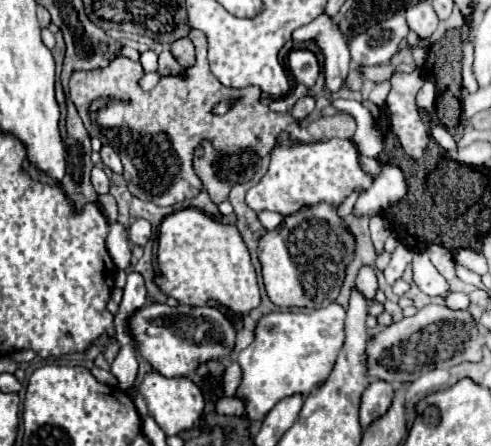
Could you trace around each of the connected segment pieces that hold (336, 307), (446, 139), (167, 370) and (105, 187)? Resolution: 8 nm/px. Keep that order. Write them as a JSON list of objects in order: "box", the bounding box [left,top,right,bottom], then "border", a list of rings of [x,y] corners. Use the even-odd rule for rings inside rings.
[{"box":[237,302,345,418],"border":[[[331,302],[327,308],[319,308],[311,314],[303,312],[277,312],[261,318],[255,330],[255,340],[239,352],[239,364],[243,370],[243,382],[237,390],[247,402],[247,418],[263,418],[275,402],[295,392],[309,396],[331,372],[335,364],[339,346],[345,340],[345,308],[337,302]]]},{"box":[431,126,457,152],"border":[[[433,126],[431,128],[431,136],[437,140],[437,144],[441,146],[441,148],[445,148],[447,152],[455,152],[457,150],[457,144],[455,144],[455,140],[453,140],[453,136],[443,128],[443,126]]]},{"box":[131,304,237,378],"border":[[[147,304],[131,318],[131,334],[139,346],[139,354],[153,366],[155,372],[165,378],[191,376],[201,364],[211,360],[229,362],[237,330],[229,318],[211,306],[167,306],[167,304]]]},{"box":[91,168,109,194],"border":[[[93,168],[93,172],[91,172],[91,182],[93,182],[93,186],[95,186],[95,190],[99,192],[99,194],[107,194],[109,192],[109,178],[107,178],[107,174],[101,170],[101,168]]]}]

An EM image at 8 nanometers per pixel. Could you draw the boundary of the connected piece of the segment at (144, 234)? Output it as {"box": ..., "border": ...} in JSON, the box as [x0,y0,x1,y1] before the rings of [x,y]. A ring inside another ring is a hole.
{"box":[129,220,151,246],"border":[[[137,220],[135,224],[129,226],[129,240],[137,246],[145,246],[151,238],[151,222],[147,220]]]}

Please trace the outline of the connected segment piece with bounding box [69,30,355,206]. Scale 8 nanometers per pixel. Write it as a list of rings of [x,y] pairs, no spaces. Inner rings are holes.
[[[191,30],[189,38],[195,46],[195,64],[187,68],[183,74],[177,76],[161,76],[159,84],[145,92],[139,88],[139,76],[143,68],[139,62],[133,62],[129,58],[115,58],[109,62],[109,66],[99,68],[99,70],[89,70],[89,72],[75,72],[69,88],[71,88],[71,100],[77,106],[83,124],[87,126],[87,132],[91,136],[97,136],[103,144],[117,148],[117,154],[123,162],[123,176],[127,180],[127,188],[133,196],[141,200],[151,200],[157,206],[173,206],[177,202],[183,202],[185,198],[193,198],[201,190],[201,182],[193,172],[191,158],[193,158],[193,148],[203,140],[211,140],[213,146],[221,154],[233,154],[241,148],[251,148],[257,150],[259,156],[267,156],[273,148],[279,146],[279,136],[289,134],[289,140],[293,144],[315,144],[315,142],[325,142],[331,138],[351,138],[355,134],[355,120],[349,114],[339,112],[337,116],[331,118],[319,118],[315,122],[309,122],[309,126],[301,128],[299,122],[291,114],[277,114],[271,112],[269,106],[261,104],[261,88],[259,86],[247,86],[241,90],[227,88],[223,86],[209,70],[207,64],[207,40],[205,34],[199,30]],[[221,100],[233,100],[233,106],[229,108],[227,114],[217,116],[213,114],[213,108]]]

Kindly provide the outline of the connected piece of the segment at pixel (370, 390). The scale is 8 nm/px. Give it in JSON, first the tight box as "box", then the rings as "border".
{"box":[359,380,395,428],"border":[[[375,380],[367,386],[367,390],[361,396],[361,410],[359,410],[363,428],[367,428],[375,418],[379,418],[387,412],[387,408],[391,406],[391,400],[393,400],[393,392],[395,392],[393,384],[383,382],[383,380]]]}

